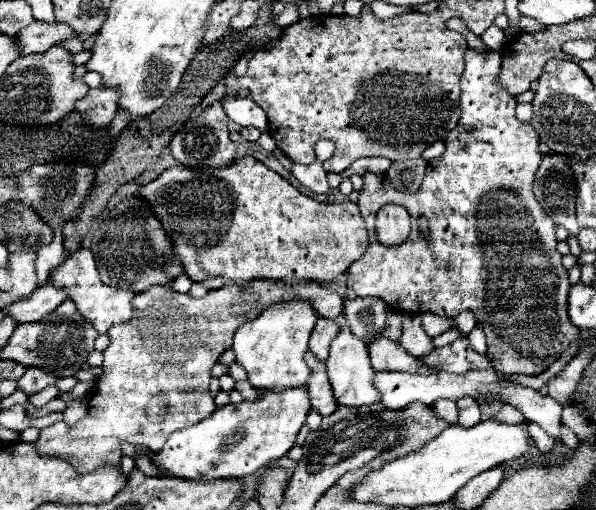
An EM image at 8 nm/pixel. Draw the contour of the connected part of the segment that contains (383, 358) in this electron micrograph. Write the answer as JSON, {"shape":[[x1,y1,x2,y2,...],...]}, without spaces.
{"shape":[[379,338,369,344,369,358,375,372,399,370,399,372,431,372,421,364,419,358,407,354,397,342]]}

